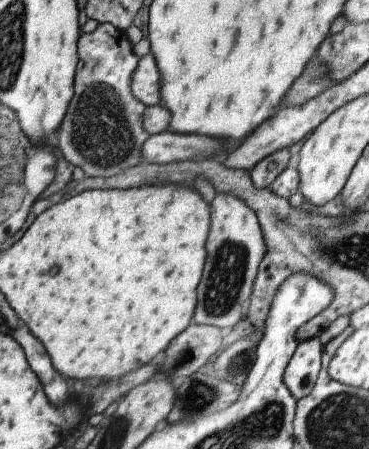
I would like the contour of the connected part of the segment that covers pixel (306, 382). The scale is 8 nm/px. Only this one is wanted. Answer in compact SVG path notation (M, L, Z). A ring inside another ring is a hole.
M319 336L299 342L291 361L285 368L283 381L296 400L313 391L321 369L324 345Z

